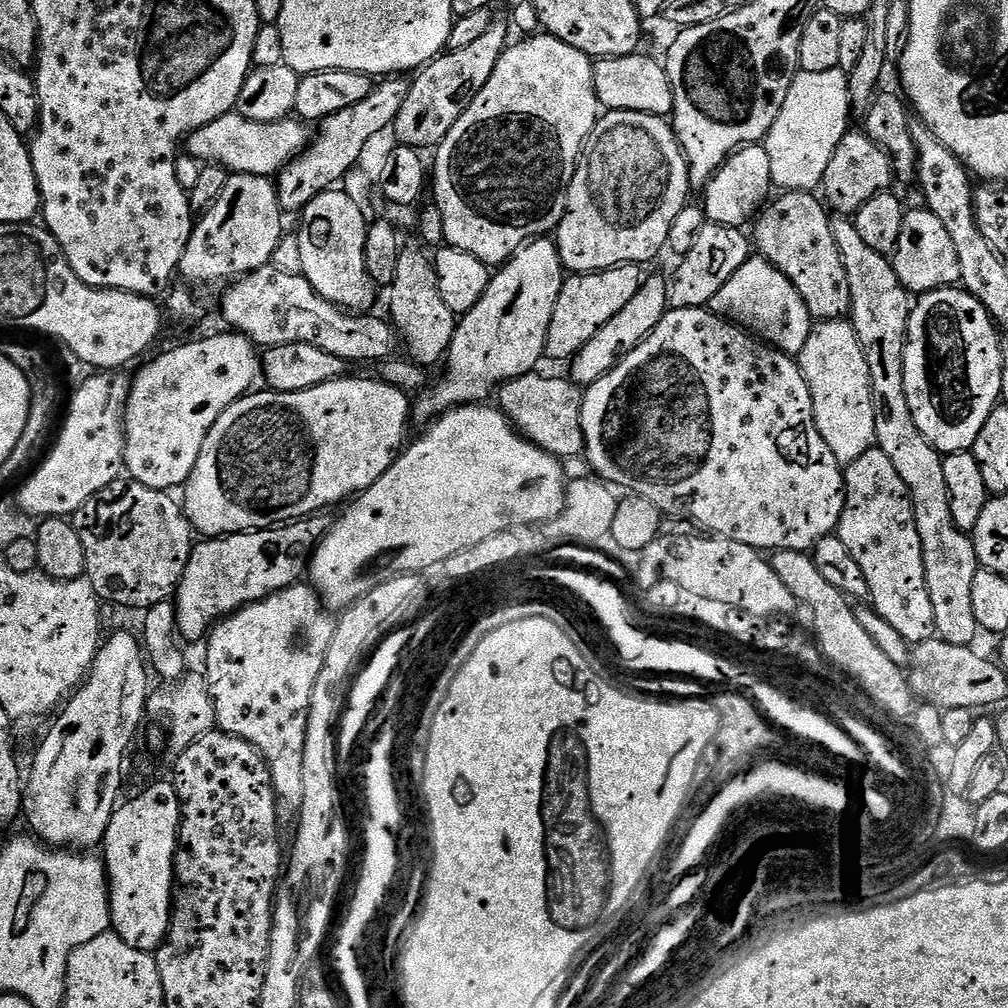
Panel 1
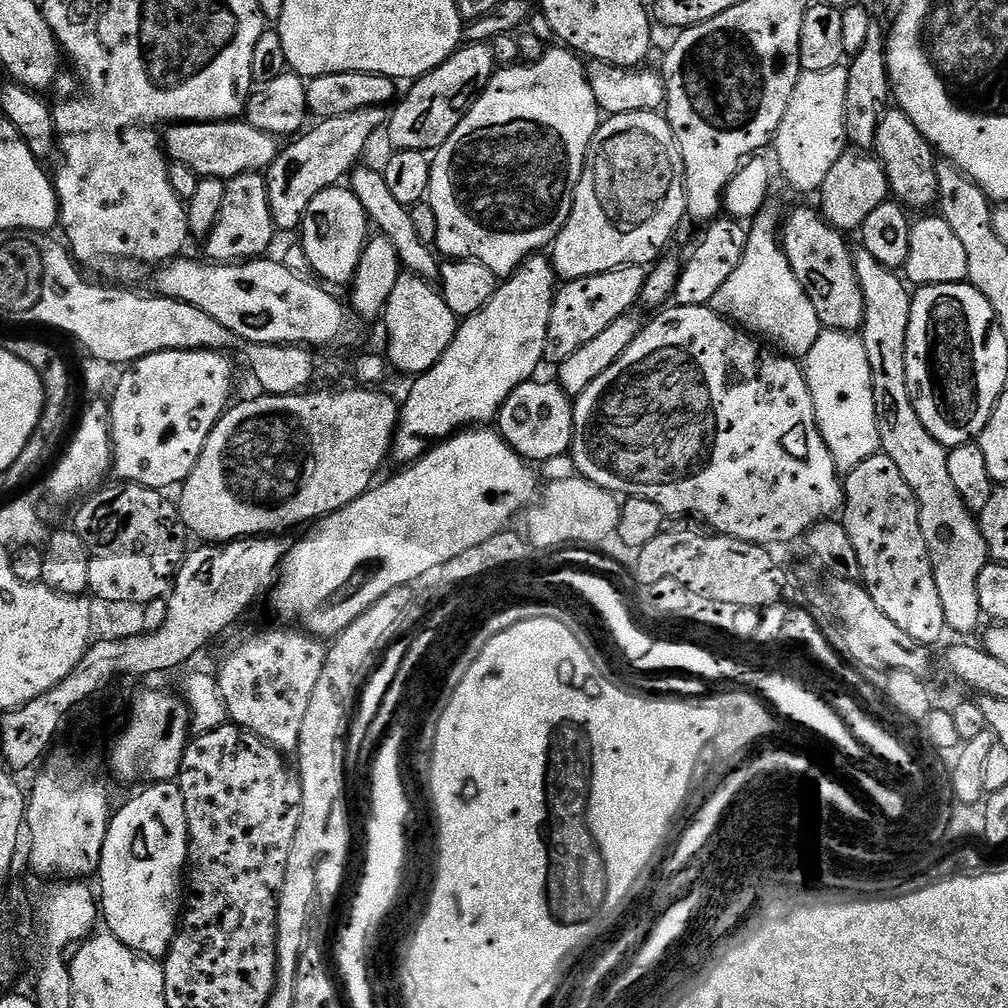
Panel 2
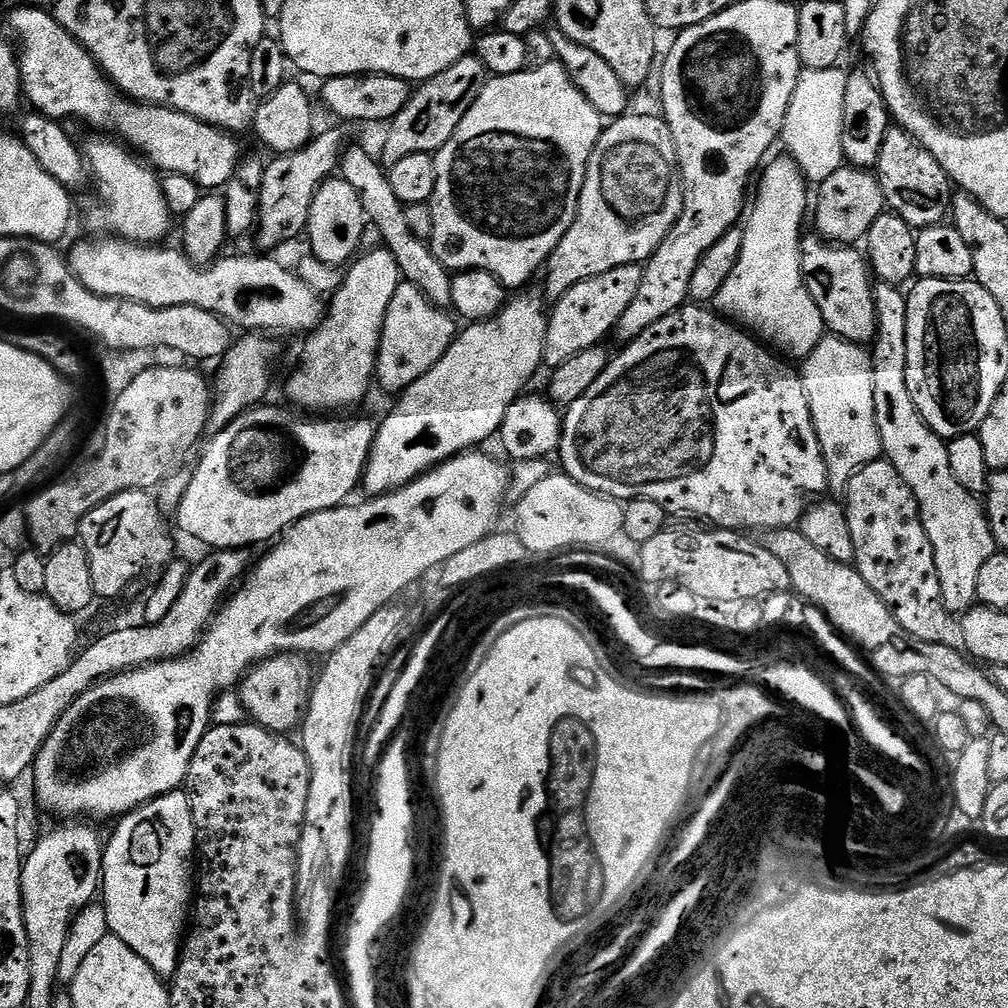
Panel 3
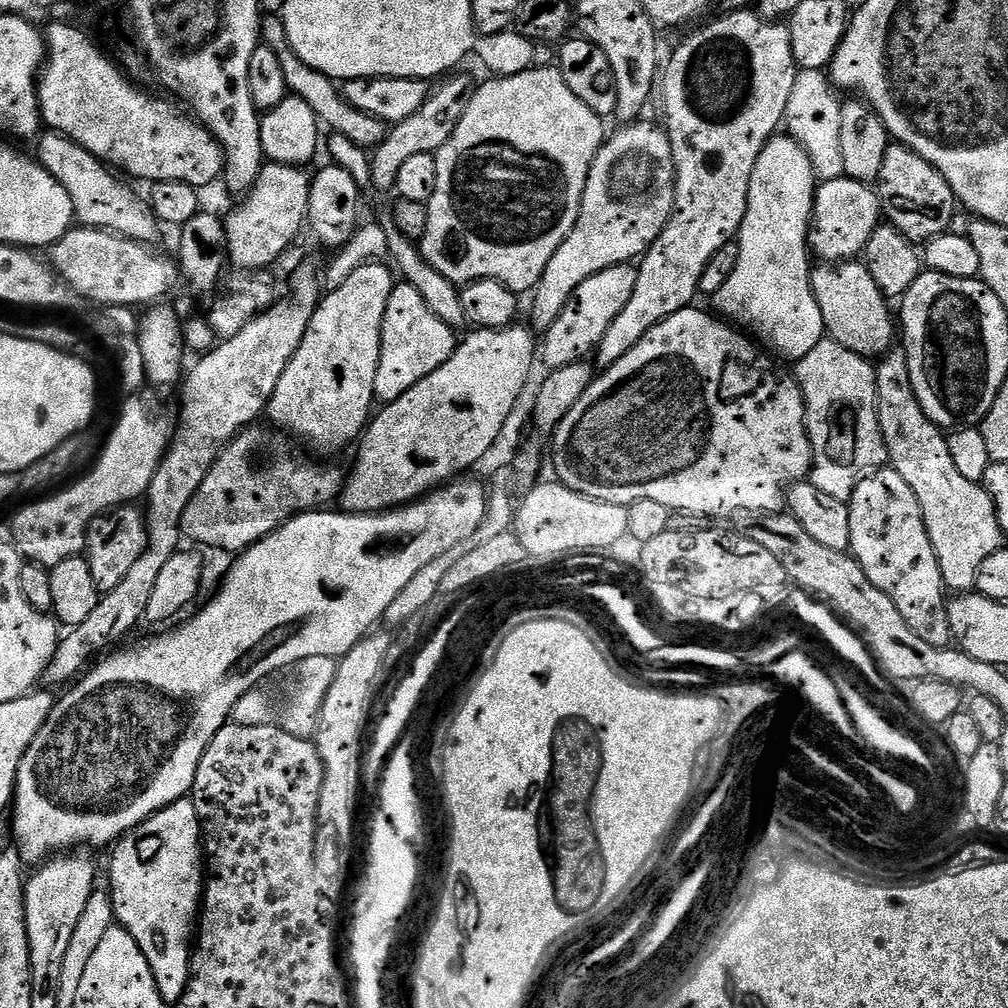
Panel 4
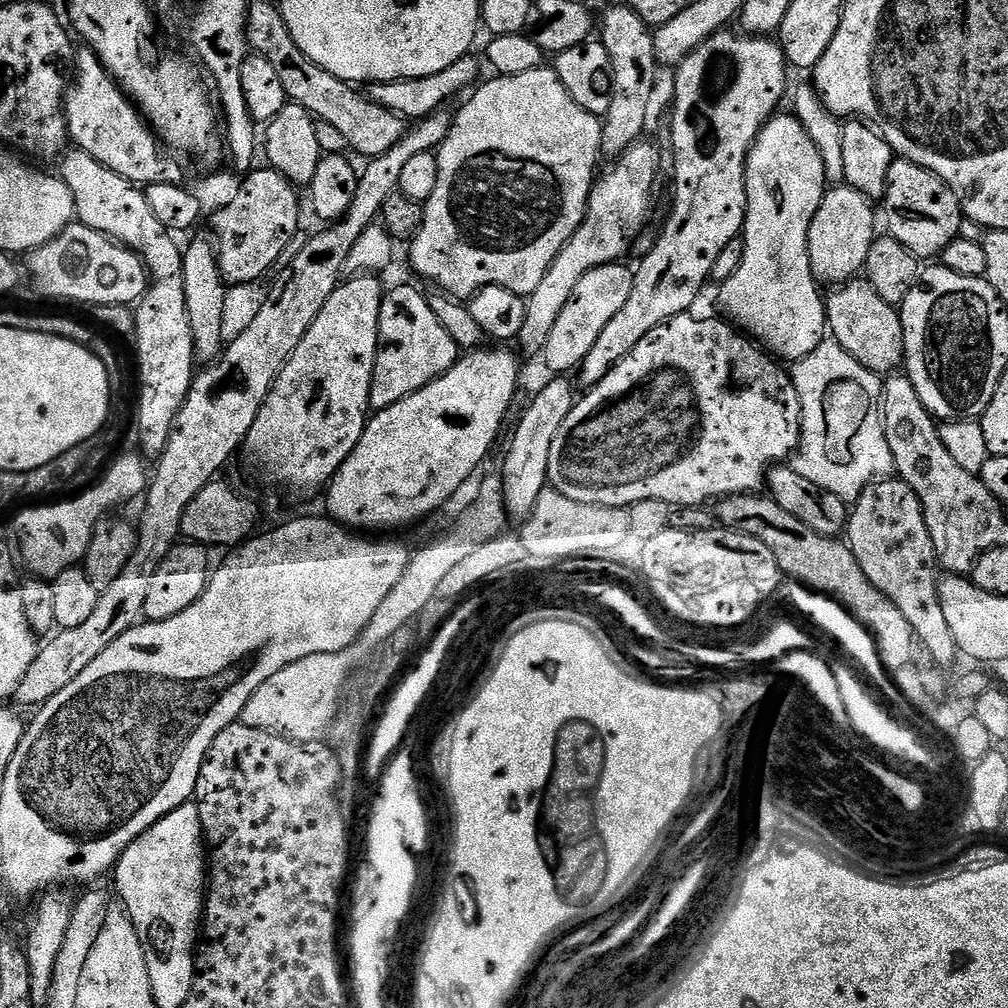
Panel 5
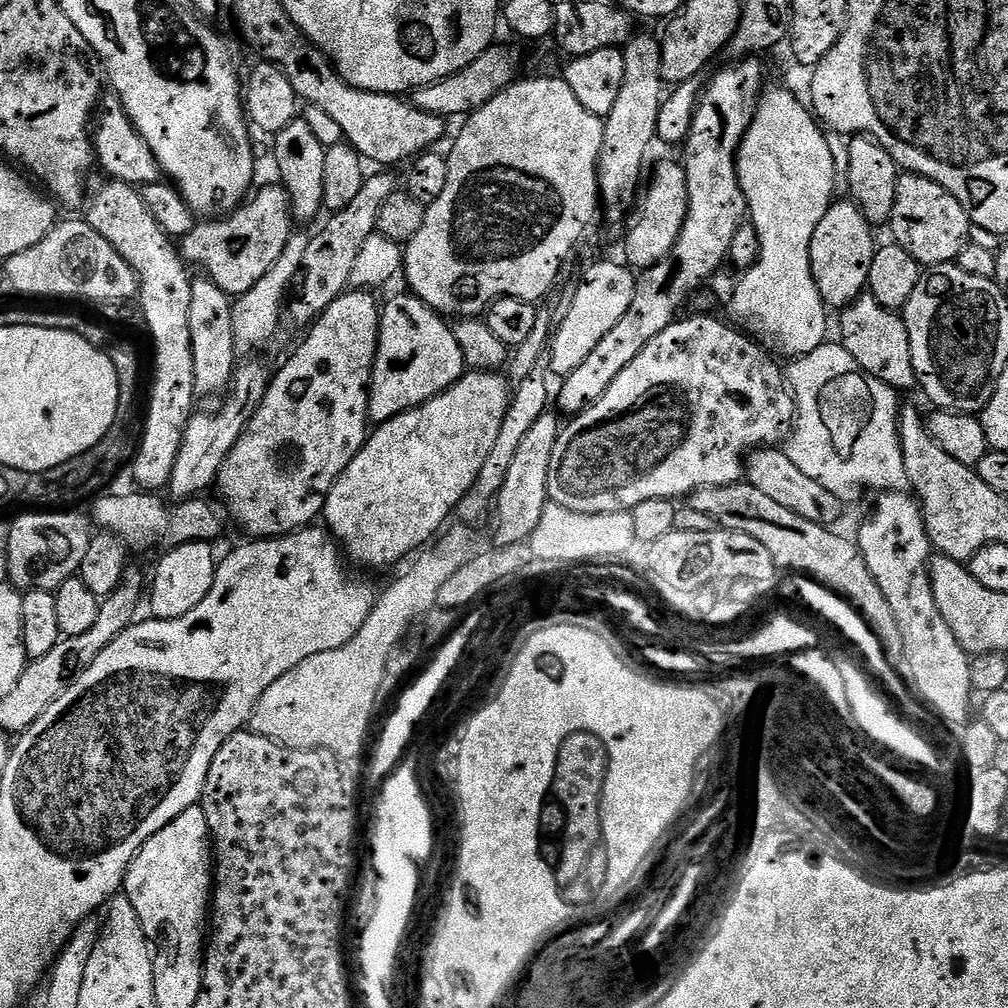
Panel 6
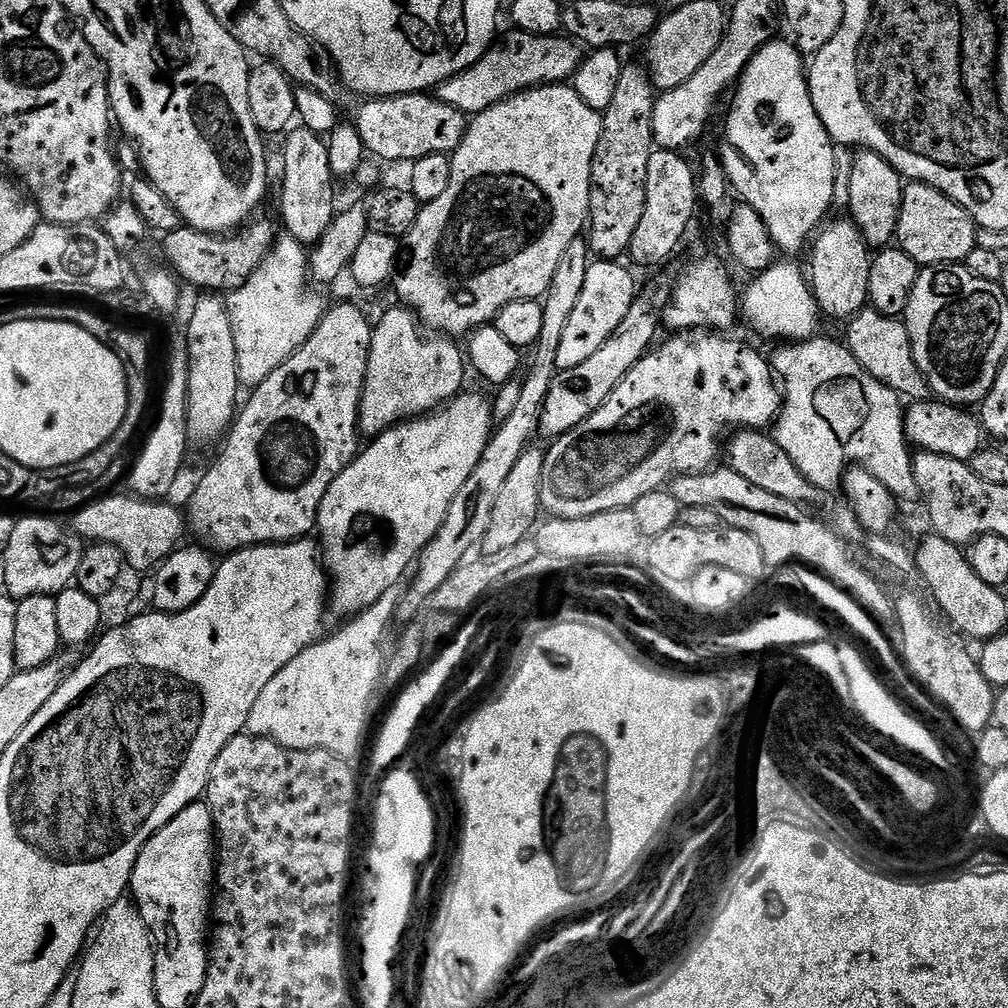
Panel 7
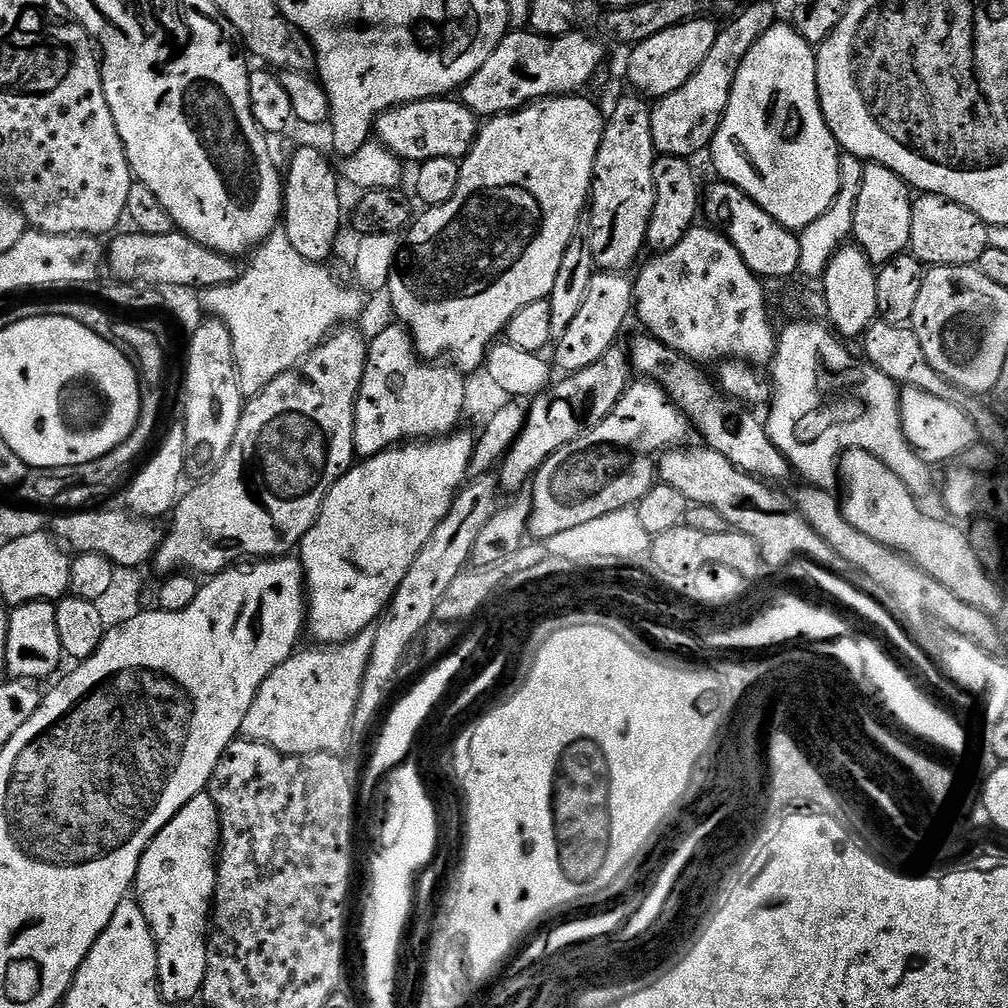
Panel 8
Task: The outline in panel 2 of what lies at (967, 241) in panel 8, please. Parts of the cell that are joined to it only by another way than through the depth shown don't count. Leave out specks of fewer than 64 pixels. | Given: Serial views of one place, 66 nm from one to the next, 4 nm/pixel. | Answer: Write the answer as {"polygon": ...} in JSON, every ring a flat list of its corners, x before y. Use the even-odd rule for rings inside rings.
{"polygon":[[890,108,881,115,872,150,883,166,889,191,902,206,910,210,922,210,936,204,937,176,934,150,904,111]]}

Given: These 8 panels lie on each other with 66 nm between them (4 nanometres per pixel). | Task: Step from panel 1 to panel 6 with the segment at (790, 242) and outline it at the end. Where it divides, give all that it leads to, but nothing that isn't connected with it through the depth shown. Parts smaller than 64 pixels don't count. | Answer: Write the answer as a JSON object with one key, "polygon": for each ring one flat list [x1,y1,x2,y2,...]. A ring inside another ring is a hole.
{"polygon":[[870,294,859,296,839,313,840,337,838,343,844,348,866,374,878,378,886,386,903,390,917,387,916,371,910,354,910,338,900,312,883,308]]}

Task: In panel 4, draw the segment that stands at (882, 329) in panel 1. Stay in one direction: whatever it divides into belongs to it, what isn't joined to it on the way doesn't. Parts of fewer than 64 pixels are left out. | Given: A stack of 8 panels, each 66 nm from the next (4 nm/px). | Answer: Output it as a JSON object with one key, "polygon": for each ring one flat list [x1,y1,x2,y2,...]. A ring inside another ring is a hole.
{"polygon":[[893,347,885,356,879,357,875,369,878,422,888,451,890,466,898,470,898,474,906,478,910,490,918,494,918,502,922,506,922,518,926,522,926,530,930,534,934,554,938,554,938,566,942,566,945,589,952,594,971,592,976,586,978,566,982,566,982,562,986,562,990,554,994,554,1006,544,1006,533,998,522,996,503,992,501,992,496,983,483,975,484,970,482,970,478,962,478,962,474,958,474,958,466,954,466,954,458,950,458,948,436,924,413,914,394,914,386,910,382,908,356,903,347]]}

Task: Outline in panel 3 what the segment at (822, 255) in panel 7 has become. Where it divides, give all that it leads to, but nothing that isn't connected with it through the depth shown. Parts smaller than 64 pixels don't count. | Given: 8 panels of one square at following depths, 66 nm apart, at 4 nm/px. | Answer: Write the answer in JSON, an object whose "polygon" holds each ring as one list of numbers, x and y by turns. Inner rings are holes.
{"polygon":[[843,166,830,178,818,184,820,193,814,196,814,216,816,212,816,228,825,241,835,242,840,246,852,246,867,237,870,226,874,226,874,218,878,218,886,210,882,186,871,171,863,168]]}

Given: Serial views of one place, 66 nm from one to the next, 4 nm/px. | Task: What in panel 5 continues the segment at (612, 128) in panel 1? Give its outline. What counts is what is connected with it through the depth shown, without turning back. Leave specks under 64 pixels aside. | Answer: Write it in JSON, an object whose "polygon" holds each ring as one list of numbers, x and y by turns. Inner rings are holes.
{"polygon":[[637,142,620,153,613,168,599,173,592,185,588,199,588,209,578,230,566,242,566,246,554,258,550,270,546,270,542,282,527,296,526,323,522,325,518,337,519,351,528,356,539,357,544,351,550,333,554,331,554,322,558,314,570,302,574,286,598,266,617,263,630,245,639,240,648,219,652,216,652,207,656,204,656,183,660,180,660,152,652,144]]}

